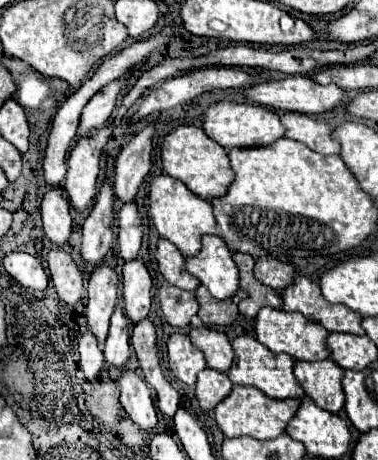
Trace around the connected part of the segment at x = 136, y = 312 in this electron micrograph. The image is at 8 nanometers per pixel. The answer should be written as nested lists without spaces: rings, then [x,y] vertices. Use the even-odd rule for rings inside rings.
[[[140,257],[126,261],[122,271],[122,293],[124,293],[124,309],[128,317],[138,323],[138,319],[146,317],[152,303],[152,277],[148,267]]]

